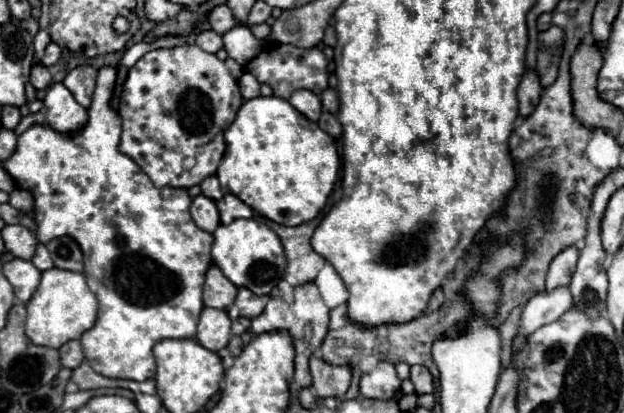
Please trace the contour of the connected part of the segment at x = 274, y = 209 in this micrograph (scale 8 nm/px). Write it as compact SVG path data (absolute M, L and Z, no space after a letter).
M275 95L245 101L223 135L227 151L217 179L225 191L243 199L261 217L295 227L311 221L325 207L339 173L335 143L317 123L311 125L299 115L289 101Z

